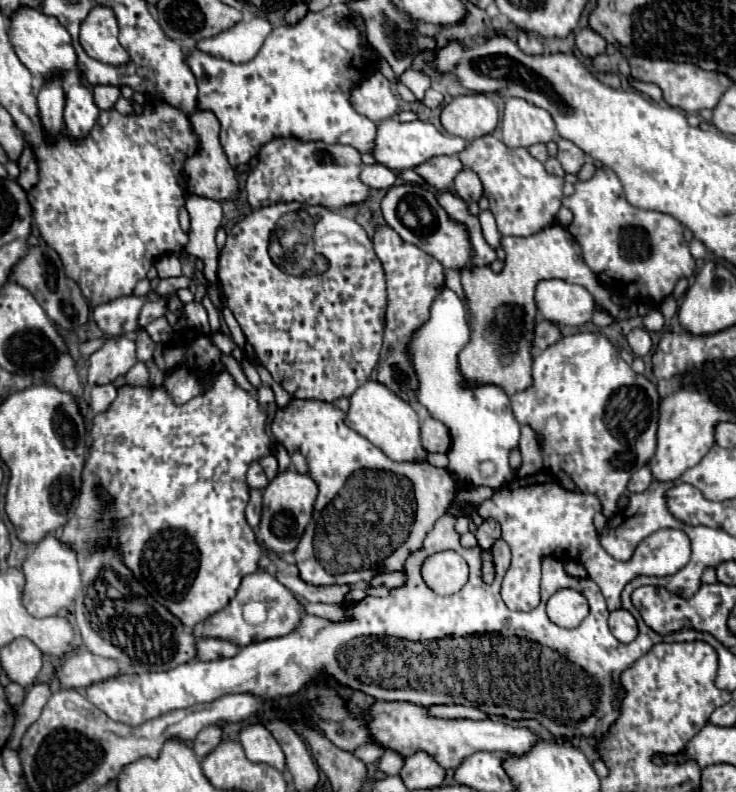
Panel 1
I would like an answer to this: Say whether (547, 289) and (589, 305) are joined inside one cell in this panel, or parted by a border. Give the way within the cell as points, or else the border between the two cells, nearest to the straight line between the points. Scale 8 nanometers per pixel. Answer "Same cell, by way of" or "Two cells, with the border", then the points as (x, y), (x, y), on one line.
Same cell, by way of (559, 305)

